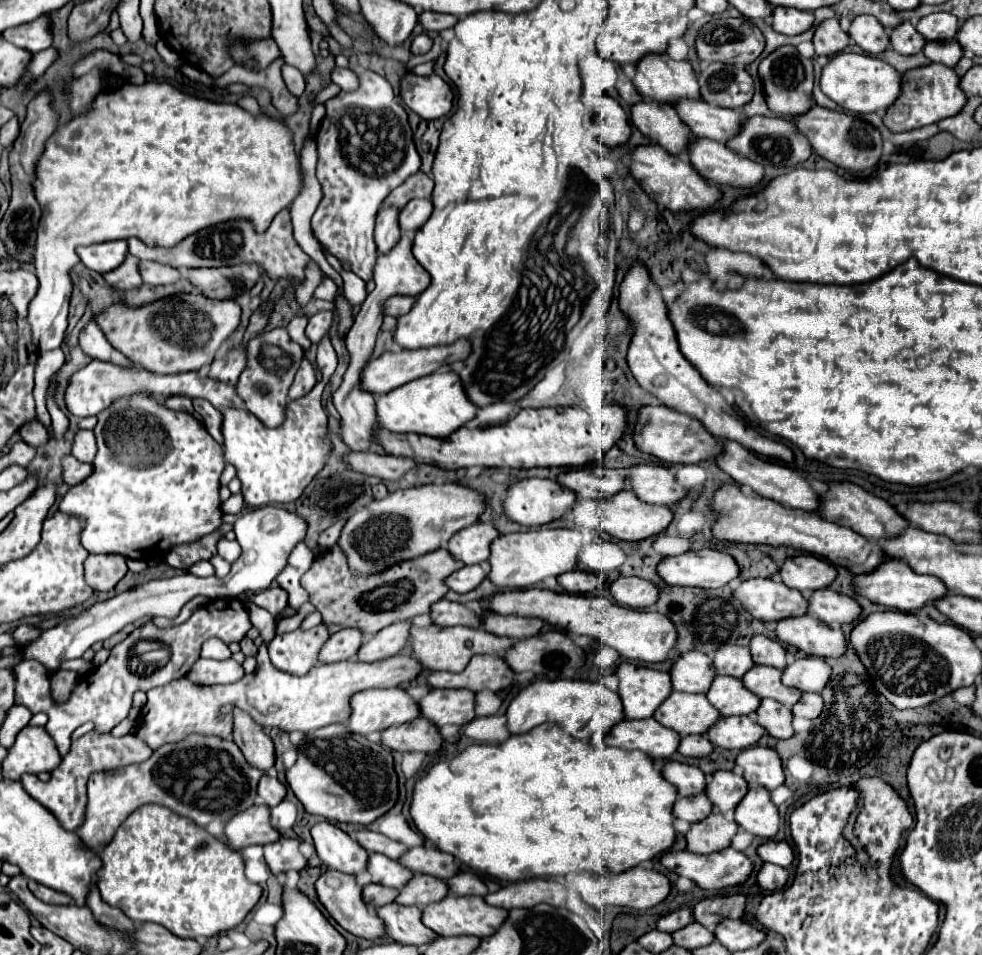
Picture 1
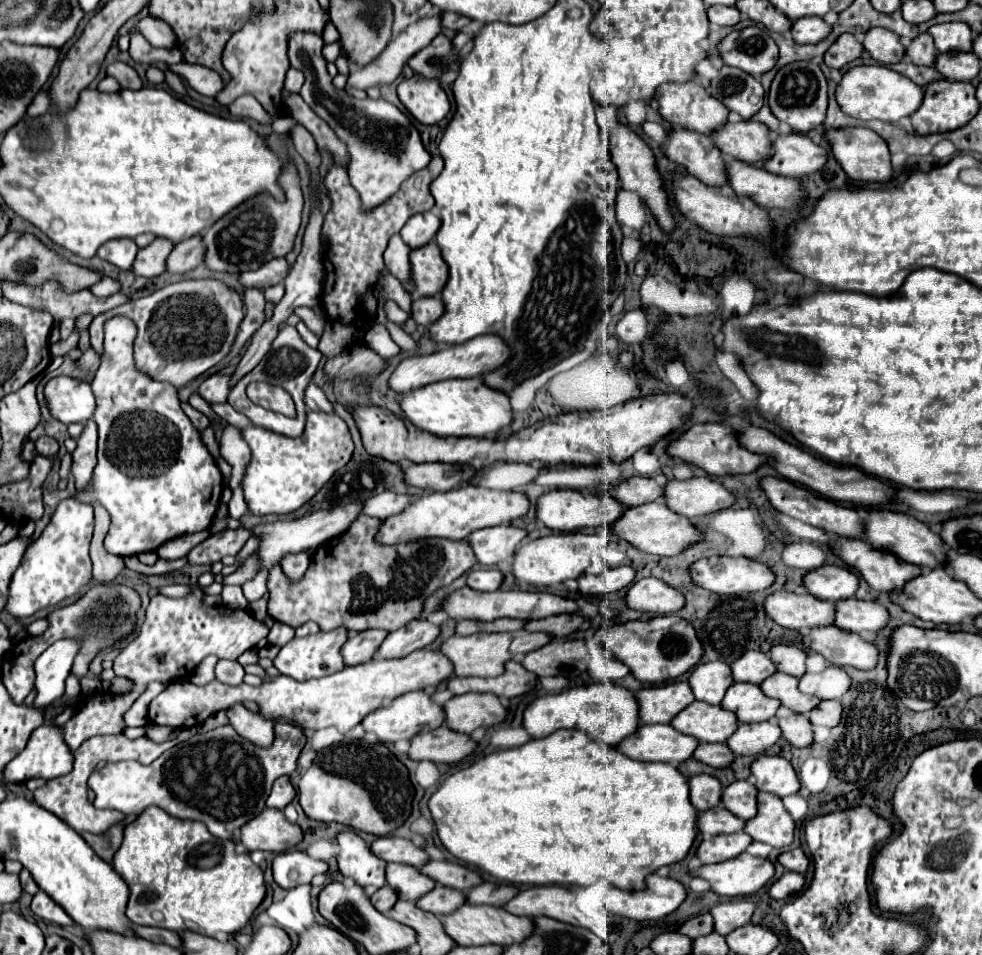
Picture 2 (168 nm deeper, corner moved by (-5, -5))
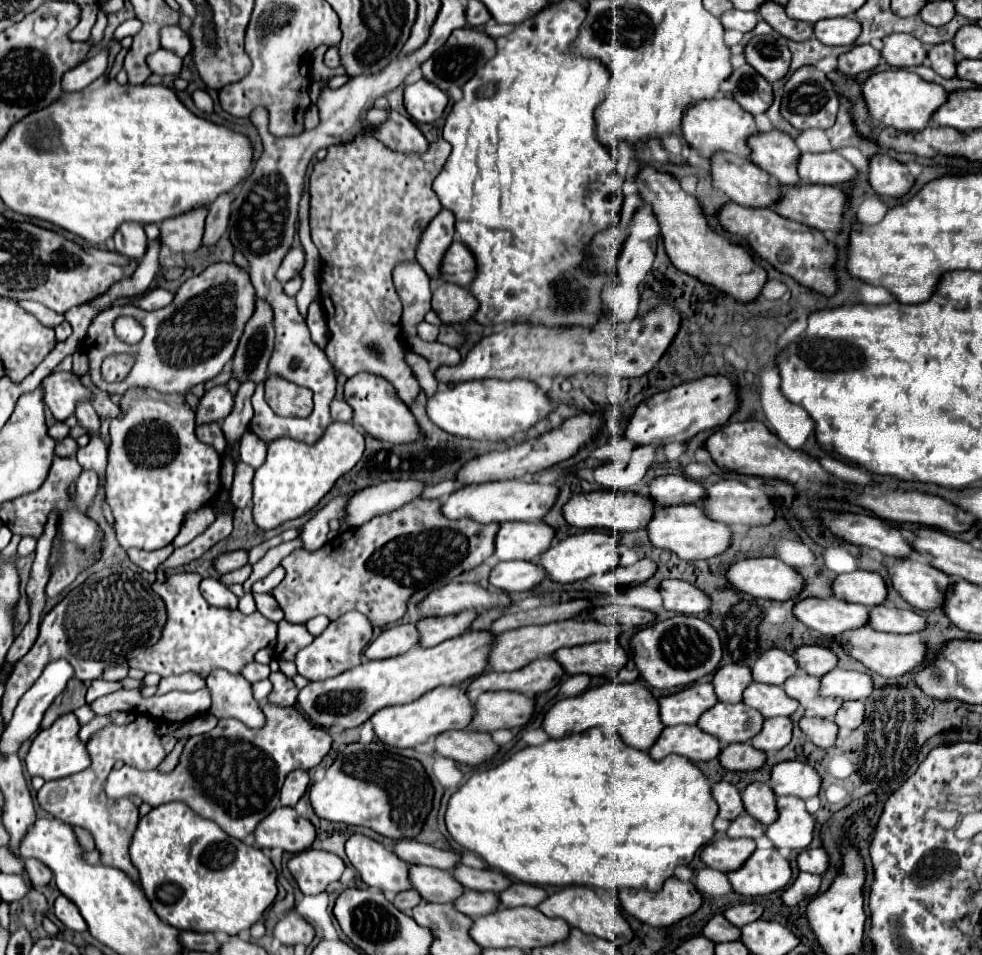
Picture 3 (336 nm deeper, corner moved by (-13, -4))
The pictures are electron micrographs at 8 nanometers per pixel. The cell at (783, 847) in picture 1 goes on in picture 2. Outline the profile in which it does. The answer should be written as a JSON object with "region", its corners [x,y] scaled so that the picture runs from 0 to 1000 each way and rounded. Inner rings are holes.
{"region":[[[807,889],[800,893],[792,895],[792,904],[802,910],[802,912],[811,912],[811,914],[819,914],[823,910],[823,897],[819,895],[817,889]]]}

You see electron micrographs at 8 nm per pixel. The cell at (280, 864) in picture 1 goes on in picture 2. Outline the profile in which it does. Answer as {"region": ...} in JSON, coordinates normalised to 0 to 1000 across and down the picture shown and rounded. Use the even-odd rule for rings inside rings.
{"region":[[[289,891],[277,902],[279,923],[287,931],[301,929],[305,925],[316,925],[320,916],[332,914],[334,906],[330,902],[318,899],[312,891]]]}

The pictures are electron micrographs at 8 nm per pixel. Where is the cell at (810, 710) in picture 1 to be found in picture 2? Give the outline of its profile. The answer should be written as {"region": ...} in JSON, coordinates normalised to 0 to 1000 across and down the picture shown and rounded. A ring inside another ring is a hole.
{"region":[[[837,734],[823,749],[827,759],[839,759],[839,761],[851,761],[855,751],[857,751],[857,736],[853,734]]]}

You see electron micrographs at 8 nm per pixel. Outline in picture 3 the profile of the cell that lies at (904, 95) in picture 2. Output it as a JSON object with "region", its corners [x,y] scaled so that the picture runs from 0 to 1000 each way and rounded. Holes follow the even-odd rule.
{"region":[[[904,73],[888,77],[878,90],[878,101],[886,121],[900,132],[912,134],[914,138],[939,138],[947,130],[949,119],[965,105],[965,96],[957,88],[943,86],[927,73]]]}

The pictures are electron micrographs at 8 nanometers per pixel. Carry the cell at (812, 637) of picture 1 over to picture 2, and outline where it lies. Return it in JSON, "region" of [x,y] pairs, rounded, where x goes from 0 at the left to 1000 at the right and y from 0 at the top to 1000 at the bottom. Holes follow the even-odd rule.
{"region":[[[851,654],[829,657],[825,665],[819,665],[817,673],[821,680],[835,684],[853,698],[868,696],[872,701],[888,701],[894,688],[894,680],[888,673],[880,671],[874,663],[853,659]]]}

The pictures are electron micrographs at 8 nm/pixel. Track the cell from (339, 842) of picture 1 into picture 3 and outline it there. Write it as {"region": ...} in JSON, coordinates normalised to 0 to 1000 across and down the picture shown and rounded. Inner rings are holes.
{"region":[[[360,873],[352,882],[352,896],[376,930],[397,932],[403,936],[420,930],[415,917],[418,907],[389,882],[383,882],[369,873]]]}

